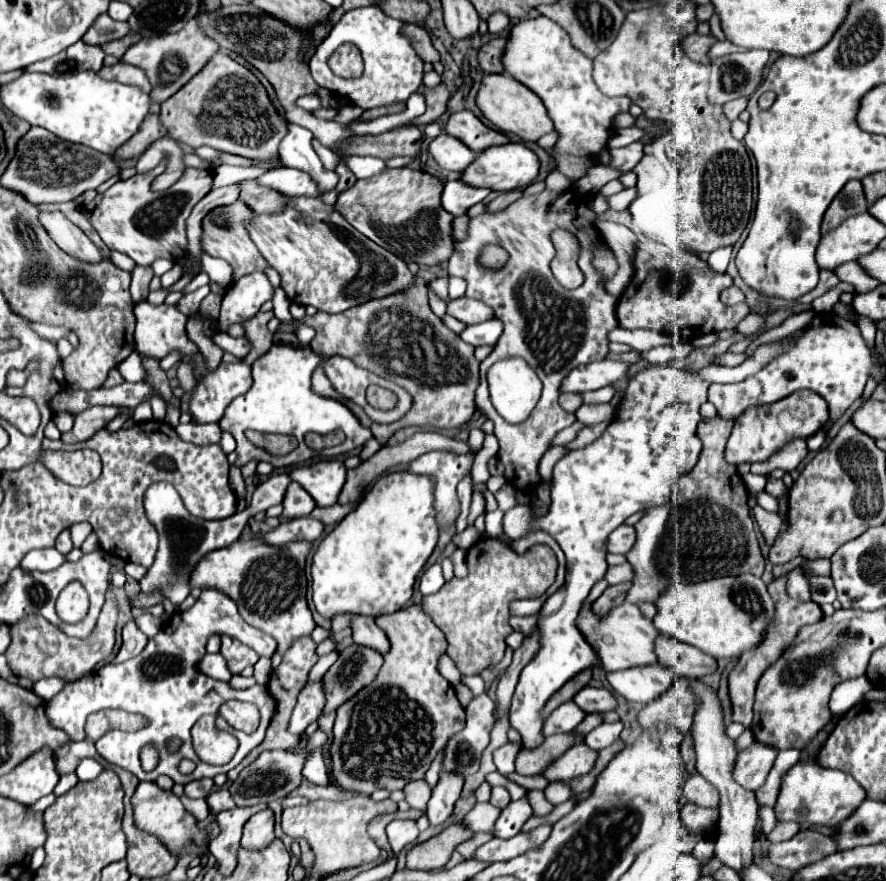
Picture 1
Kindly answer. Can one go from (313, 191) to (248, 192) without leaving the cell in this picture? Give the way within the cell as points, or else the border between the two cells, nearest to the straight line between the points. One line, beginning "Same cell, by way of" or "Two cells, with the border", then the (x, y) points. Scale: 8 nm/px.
Two cells, with the border (254, 180), (258, 184), (261, 184), (262, 186), (267, 186), (268, 188), (273, 188), (275, 191), (281, 192), (284, 196), (287, 196), (289, 199)

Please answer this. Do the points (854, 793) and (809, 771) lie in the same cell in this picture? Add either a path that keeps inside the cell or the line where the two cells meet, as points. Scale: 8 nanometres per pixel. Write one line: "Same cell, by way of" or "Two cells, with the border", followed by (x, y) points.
Same cell, by way of (831, 785)

